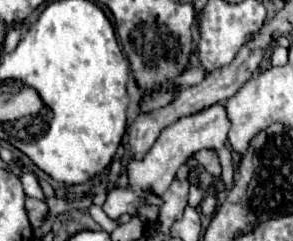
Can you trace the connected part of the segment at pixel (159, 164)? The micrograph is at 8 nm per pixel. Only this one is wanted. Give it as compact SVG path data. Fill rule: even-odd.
M215 104L215 108L207 108L207 112L199 112L199 116L187 116L187 120L179 120L179 124L171 124L171 128L165 128L141 160L129 158L129 162L125 166L127 184L109 188L107 200L103 204L105 214L109 214L111 218L119 218L121 214L137 216L137 210L139 210L139 206L145 204L145 198L153 196L153 194L161 196L169 188L169 184L175 180L179 166L185 164L193 156L193 152L197 152L201 148L215 148L219 152L219 160L223 166L221 178L223 178L223 184L227 188L231 188L234 184L234 168L233 162L231 162L231 152L225 148L227 128L229 128L229 124L227 124L227 114L225 114L223 104Z

